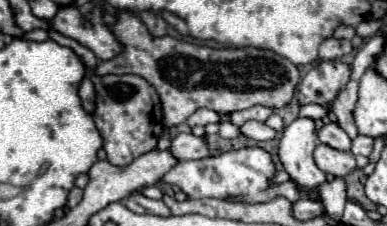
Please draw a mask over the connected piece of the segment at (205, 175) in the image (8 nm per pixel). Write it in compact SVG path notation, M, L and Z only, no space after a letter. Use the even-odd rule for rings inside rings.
M252 147L252 149L240 149L240 151L226 151L226 153L218 153L212 157L204 157L198 161L186 161L186 163L176 163L164 177L162 183L166 185L178 185L190 199L194 197L216 197L216 199L226 199L230 197L232 201L246 201L246 203L264 203L266 199L274 199L274 195L282 195L290 201L296 201L300 197L300 191L296 189L294 181L286 181L282 185L270 185L270 177L274 175L274 163L270 159L270 155L260 149L260 147Z

